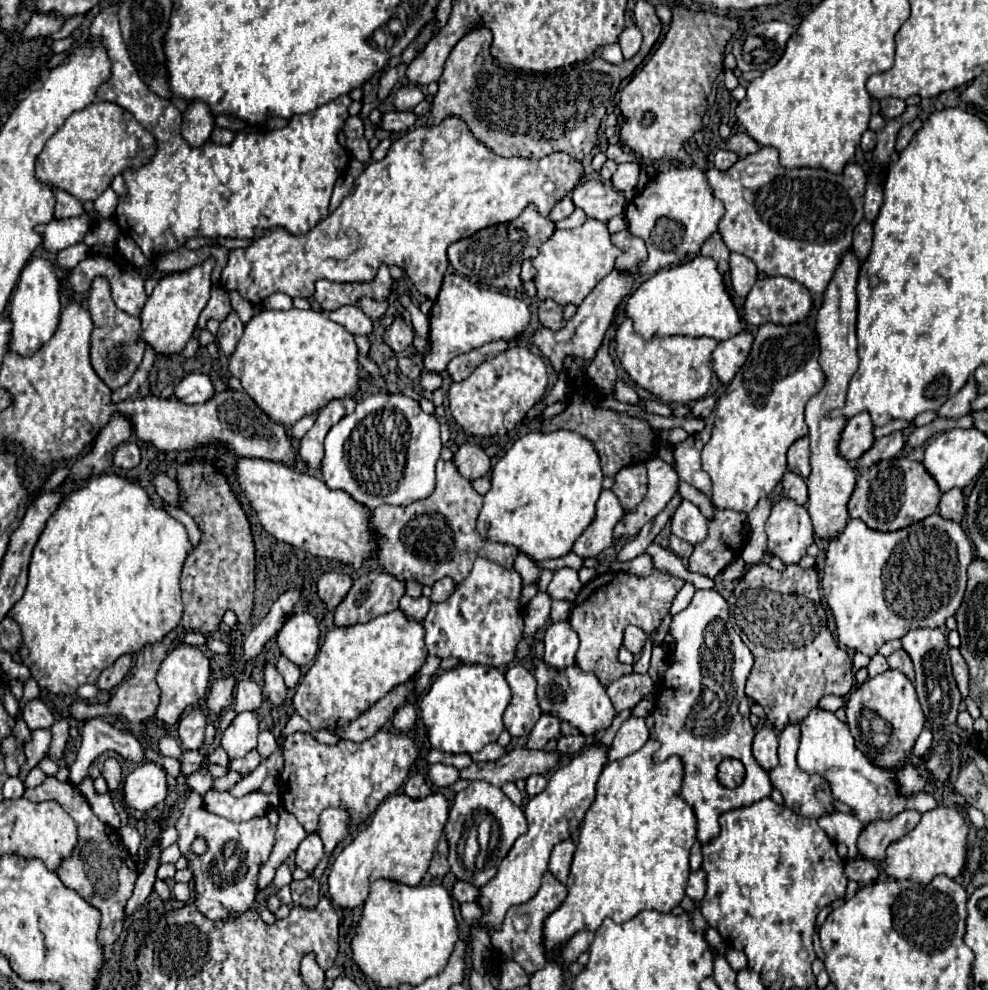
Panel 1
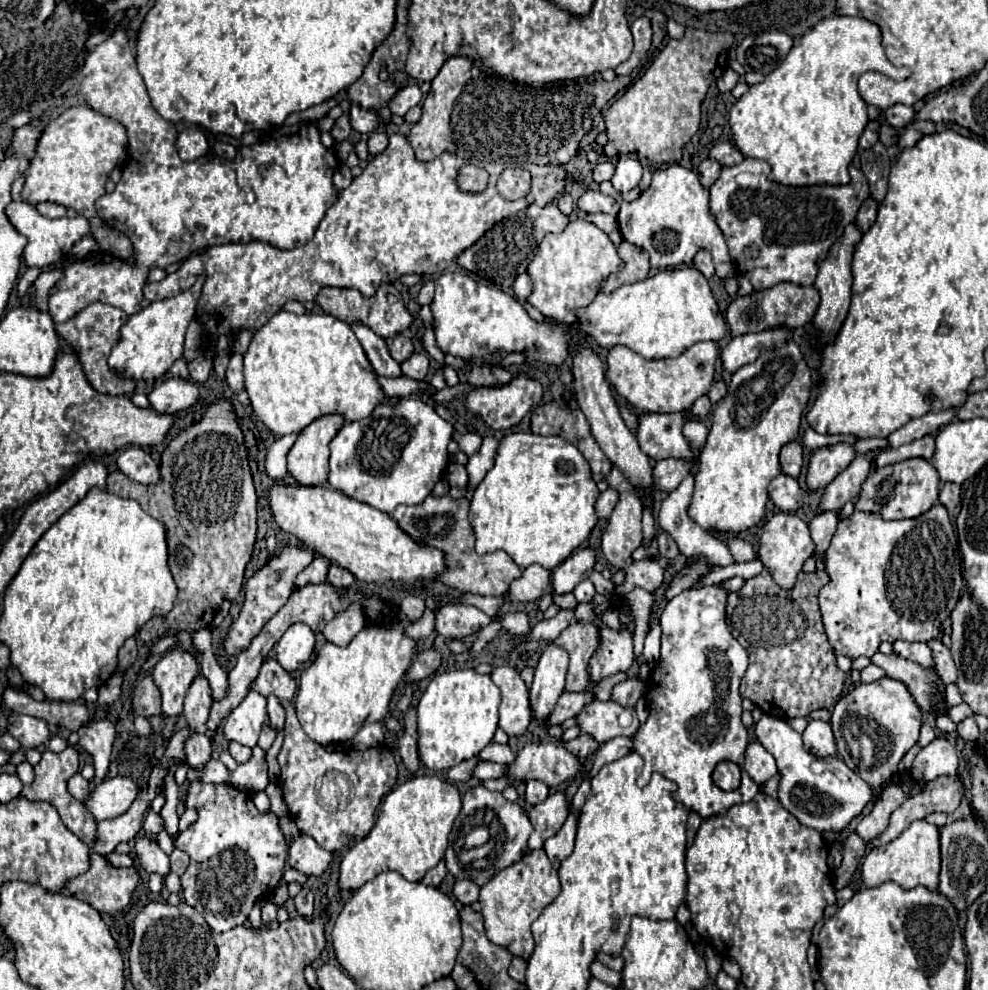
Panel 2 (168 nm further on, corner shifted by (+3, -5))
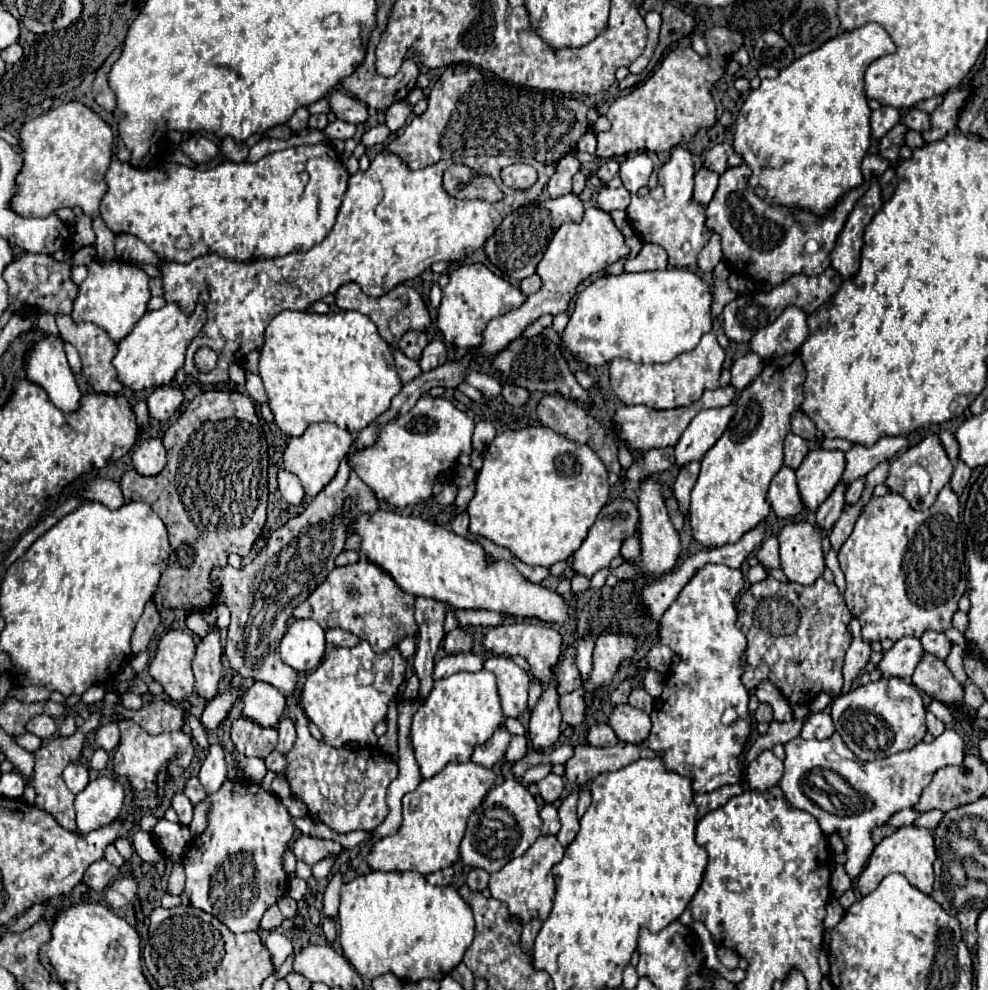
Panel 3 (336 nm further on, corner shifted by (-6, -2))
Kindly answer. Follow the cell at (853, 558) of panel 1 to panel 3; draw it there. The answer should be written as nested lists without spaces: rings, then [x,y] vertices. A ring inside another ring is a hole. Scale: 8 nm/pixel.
[[[946,484],[936,502],[928,510],[914,510],[902,494],[888,492],[882,498],[872,498],[858,518],[852,534],[838,552],[840,568],[846,576],[844,600],[852,616],[862,624],[862,638],[866,642],[882,642],[890,638],[898,642],[904,636],[920,638],[926,630],[946,632],[952,626],[952,614],[958,610],[958,600],[966,592],[966,564],[964,544],[960,536],[958,496]]]

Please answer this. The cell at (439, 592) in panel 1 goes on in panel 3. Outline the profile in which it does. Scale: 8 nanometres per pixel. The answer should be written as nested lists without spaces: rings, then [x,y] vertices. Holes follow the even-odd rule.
[[[506,622],[506,624],[500,624],[492,630],[486,632],[484,636],[484,646],[490,654],[498,654],[498,656],[514,656],[514,654],[520,654],[528,660],[530,664],[530,672],[532,676],[542,684],[546,686],[552,678],[554,678],[554,672],[552,668],[556,666],[560,654],[562,654],[562,634],[556,632],[554,628],[550,626],[542,626],[542,624],[530,624],[530,622]]]

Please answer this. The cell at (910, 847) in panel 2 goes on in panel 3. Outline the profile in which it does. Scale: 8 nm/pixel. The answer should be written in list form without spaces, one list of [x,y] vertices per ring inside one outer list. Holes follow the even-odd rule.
[[[902,826],[898,828],[898,832],[894,832],[892,836],[884,838],[872,852],[868,864],[864,866],[864,870],[858,876],[858,886],[856,892],[866,896],[870,894],[884,876],[892,874],[892,872],[900,872],[908,878],[908,882],[918,888],[924,894],[932,892],[932,884],[934,884],[934,864],[936,860],[936,850],[934,850],[934,834],[926,828],[914,828],[914,826]]]

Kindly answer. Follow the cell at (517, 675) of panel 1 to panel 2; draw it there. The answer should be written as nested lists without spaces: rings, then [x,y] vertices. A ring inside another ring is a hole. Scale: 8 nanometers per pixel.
[[[495,667],[491,673],[493,683],[501,689],[499,727],[509,737],[519,737],[533,721],[533,709],[529,703],[529,687],[513,667]]]

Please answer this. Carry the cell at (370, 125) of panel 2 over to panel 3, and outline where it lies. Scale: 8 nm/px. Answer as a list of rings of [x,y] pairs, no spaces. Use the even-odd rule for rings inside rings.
[[[338,88],[330,90],[328,104],[330,104],[330,110],[336,114],[338,120],[344,120],[350,124],[362,124],[368,118],[366,106],[362,102],[358,102],[356,98],[340,92]]]

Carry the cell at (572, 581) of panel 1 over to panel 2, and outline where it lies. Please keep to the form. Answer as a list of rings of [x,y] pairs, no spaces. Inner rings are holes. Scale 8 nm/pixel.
[[[581,549],[575,555],[567,557],[561,565],[553,569],[553,591],[559,595],[573,593],[573,589],[587,577],[593,565],[595,565],[593,549]]]

